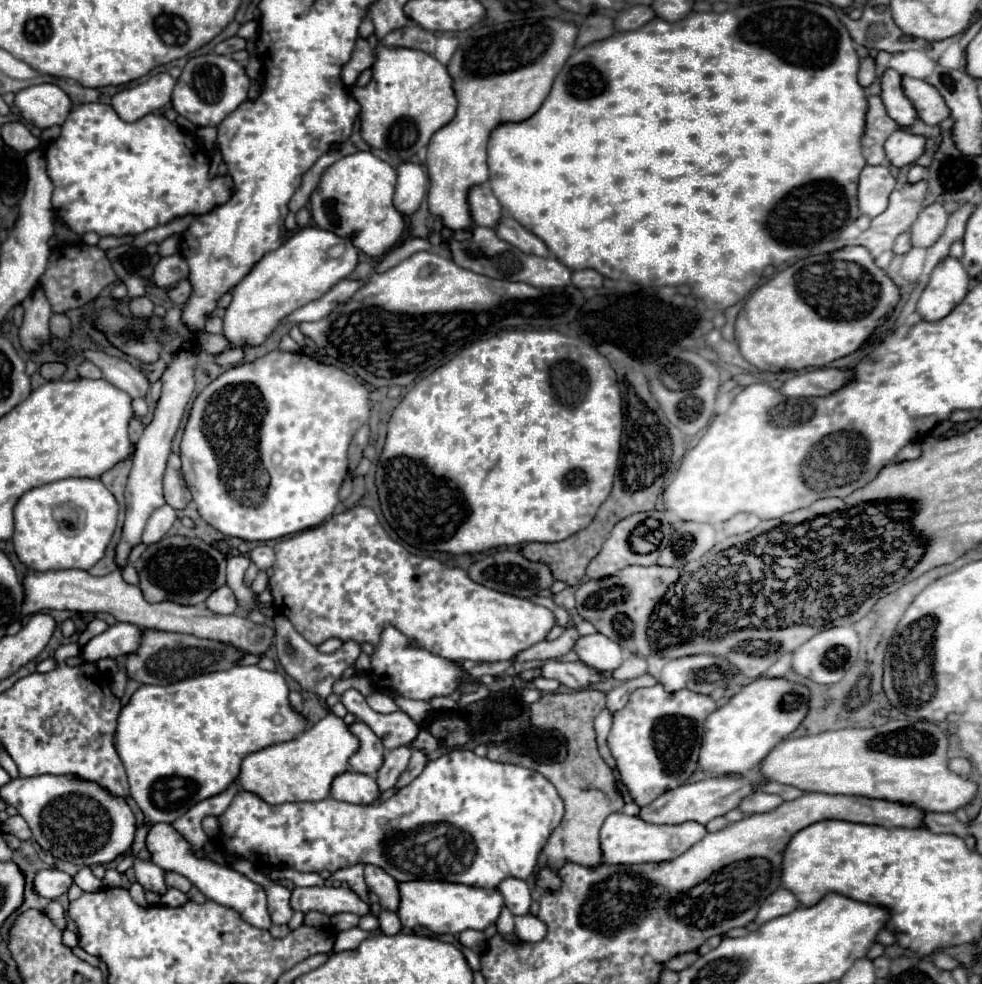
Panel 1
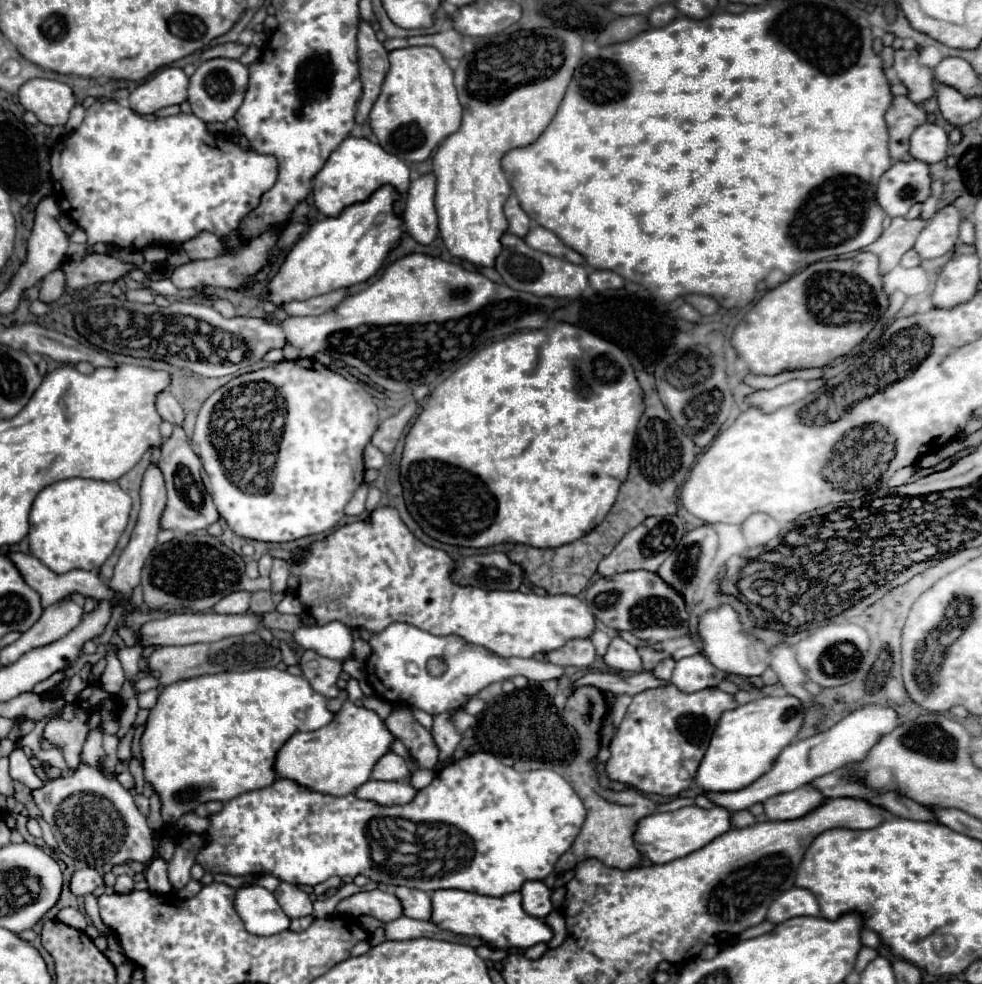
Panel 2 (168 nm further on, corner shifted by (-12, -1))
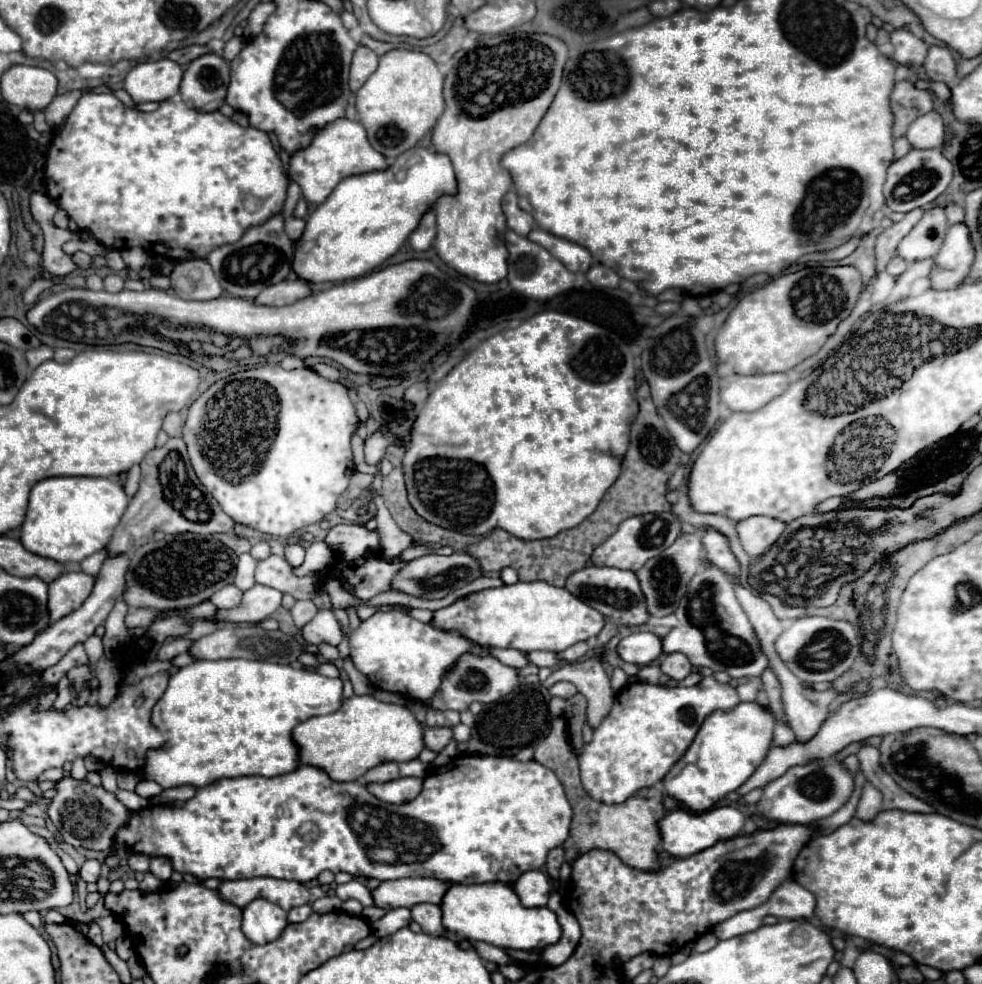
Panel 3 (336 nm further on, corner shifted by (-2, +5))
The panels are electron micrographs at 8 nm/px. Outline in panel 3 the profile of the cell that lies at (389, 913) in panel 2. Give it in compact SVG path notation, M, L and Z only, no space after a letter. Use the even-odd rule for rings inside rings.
M403 877L395 881L383 881L377 891L371 891L371 895L377 907L389 911L395 907L413 907L417 903L439 905L449 887L449 881L433 877Z

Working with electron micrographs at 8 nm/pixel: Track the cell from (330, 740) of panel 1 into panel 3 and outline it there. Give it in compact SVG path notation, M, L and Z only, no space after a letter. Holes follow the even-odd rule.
M353 695L343 701L339 711L299 723L293 729L293 739L301 749L305 765L325 769L331 779L353 781L381 763L419 759L419 753L425 749L423 731L425 727L405 705L383 703L373 695Z

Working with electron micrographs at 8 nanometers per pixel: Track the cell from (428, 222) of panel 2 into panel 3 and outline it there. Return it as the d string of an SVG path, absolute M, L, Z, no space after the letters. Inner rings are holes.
M427 211L419 223L419 227L411 233L409 237L409 245L415 249L415 251L427 251L435 239L435 233L437 233L437 227L435 227L435 213L433 211Z

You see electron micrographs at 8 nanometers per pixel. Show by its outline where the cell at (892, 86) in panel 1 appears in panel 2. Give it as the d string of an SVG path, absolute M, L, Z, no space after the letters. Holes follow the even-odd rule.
M899 49L895 51L895 63L893 69L897 73L897 77L901 79L901 83L907 87L907 97L915 103L915 105L923 105L929 97L933 97L935 89L933 89L933 71L919 65L917 61L917 51L905 51Z

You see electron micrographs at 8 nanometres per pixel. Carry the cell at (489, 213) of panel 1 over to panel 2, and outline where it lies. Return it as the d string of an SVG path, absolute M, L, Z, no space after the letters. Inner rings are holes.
M509 197L507 203L505 203L505 217L509 221L509 227L507 227L507 233L511 235L517 235L517 237L525 237L529 225L531 225L531 219L527 217L527 213L519 207L519 201L517 197Z

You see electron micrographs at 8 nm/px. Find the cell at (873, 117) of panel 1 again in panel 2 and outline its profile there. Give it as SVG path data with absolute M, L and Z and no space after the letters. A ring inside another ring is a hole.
M895 97L891 107L885 113L885 121L889 127L889 153L891 159L903 159L909 151L909 137L915 127L925 123L923 107L911 103L907 97Z

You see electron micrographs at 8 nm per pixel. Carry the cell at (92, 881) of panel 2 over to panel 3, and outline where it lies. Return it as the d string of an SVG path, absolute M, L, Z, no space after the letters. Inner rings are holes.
M95 859L85 861L85 865L83 865L83 867L81 867L81 871L79 871L79 877L81 877L81 879L85 879L87 883L97 881L97 879L99 879L99 875L101 875L101 863L99 863L99 861L95 861Z

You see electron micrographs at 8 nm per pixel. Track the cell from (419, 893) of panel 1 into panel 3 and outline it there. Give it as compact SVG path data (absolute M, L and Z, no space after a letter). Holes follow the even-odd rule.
M507 883L453 885L449 895L445 895L441 909L445 927L463 939L485 941L495 947L515 951L541 951L561 939L561 925L557 915L549 907L523 907L515 889Z

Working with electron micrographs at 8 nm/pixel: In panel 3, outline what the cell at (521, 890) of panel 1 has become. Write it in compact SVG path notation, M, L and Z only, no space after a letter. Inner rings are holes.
M527 871L515 881L513 889L525 907L545 907L551 895L549 879L541 871Z

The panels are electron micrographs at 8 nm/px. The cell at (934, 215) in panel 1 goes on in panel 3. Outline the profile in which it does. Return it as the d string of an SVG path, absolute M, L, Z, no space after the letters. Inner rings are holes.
M943 207L927 209L921 221L901 239L897 247L897 255L907 263L935 257L945 239L947 229L949 223L945 217L945 209Z

